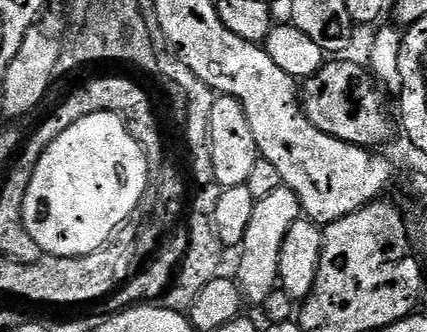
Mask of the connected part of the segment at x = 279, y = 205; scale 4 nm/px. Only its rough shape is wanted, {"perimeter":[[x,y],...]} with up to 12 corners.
{"perimeter":[[285,186],[254,201],[236,279],[247,305],[276,292],[284,234],[302,215]]}

